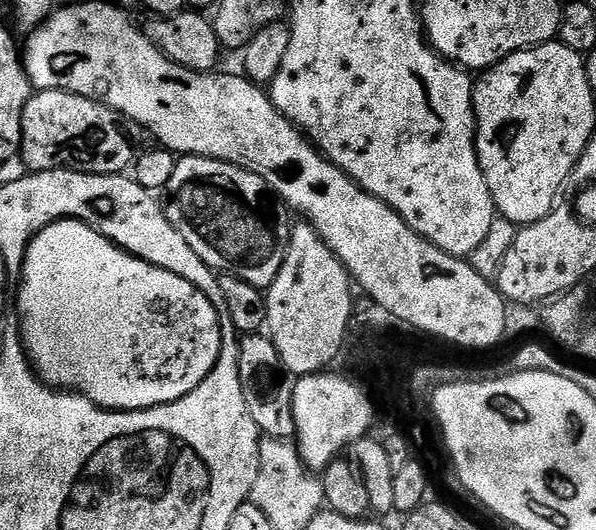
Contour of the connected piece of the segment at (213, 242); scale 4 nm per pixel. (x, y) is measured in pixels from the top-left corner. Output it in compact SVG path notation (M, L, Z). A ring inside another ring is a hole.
M183 157L176 162L175 172L165 191L171 194L165 199L167 220L173 229L177 229L177 233L181 233L181 237L185 237L185 245L189 245L189 249L193 249L193 253L197 253L207 267L220 276L231 275L260 289L273 285L287 256L292 224L287 223L288 212L270 187L257 185L253 173L234 167L232 163Z

